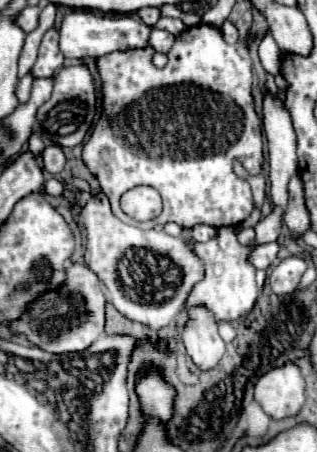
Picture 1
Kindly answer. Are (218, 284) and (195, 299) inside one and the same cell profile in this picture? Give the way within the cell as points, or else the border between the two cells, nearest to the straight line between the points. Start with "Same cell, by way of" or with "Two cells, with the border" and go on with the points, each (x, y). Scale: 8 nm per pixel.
Same cell, by way of (206, 288)

